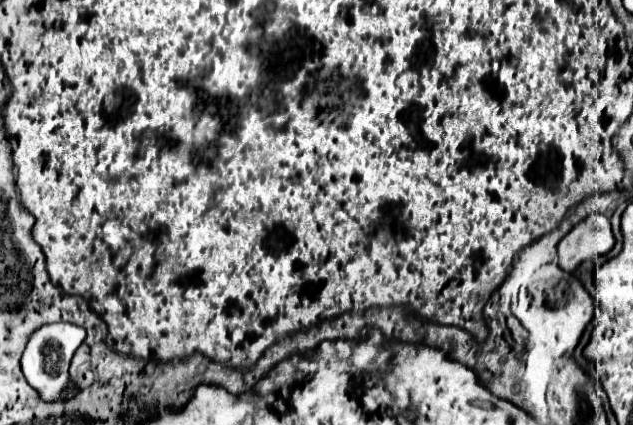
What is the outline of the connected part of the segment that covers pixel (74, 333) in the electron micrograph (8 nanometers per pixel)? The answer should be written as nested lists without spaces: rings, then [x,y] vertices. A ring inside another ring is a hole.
[[[51,323],[35,331],[23,351],[21,367],[27,377],[27,383],[37,391],[43,403],[57,403],[63,399],[73,399],[79,389],[69,381],[69,361],[71,361],[71,347],[77,347],[85,331],[71,323]]]

